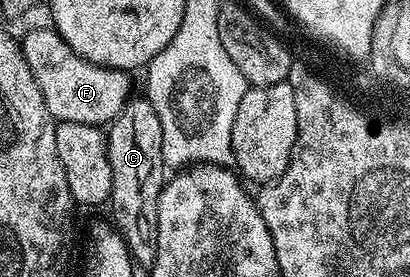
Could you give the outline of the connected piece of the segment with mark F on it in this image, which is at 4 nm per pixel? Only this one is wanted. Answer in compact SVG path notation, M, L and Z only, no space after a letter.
M51 26L36 27L22 35L22 46L26 65L42 89L42 101L50 109L50 117L57 123L78 121L78 125L94 125L103 128L111 123L126 106L132 91L133 76L126 71L115 71L113 67L100 67L86 61Z

